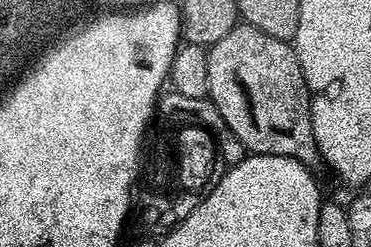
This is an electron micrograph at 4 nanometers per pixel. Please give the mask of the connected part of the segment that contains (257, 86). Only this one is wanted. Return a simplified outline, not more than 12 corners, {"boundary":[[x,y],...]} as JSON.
{"boundary":[[236,23],[208,96],[252,155],[320,162],[286,39]]}

